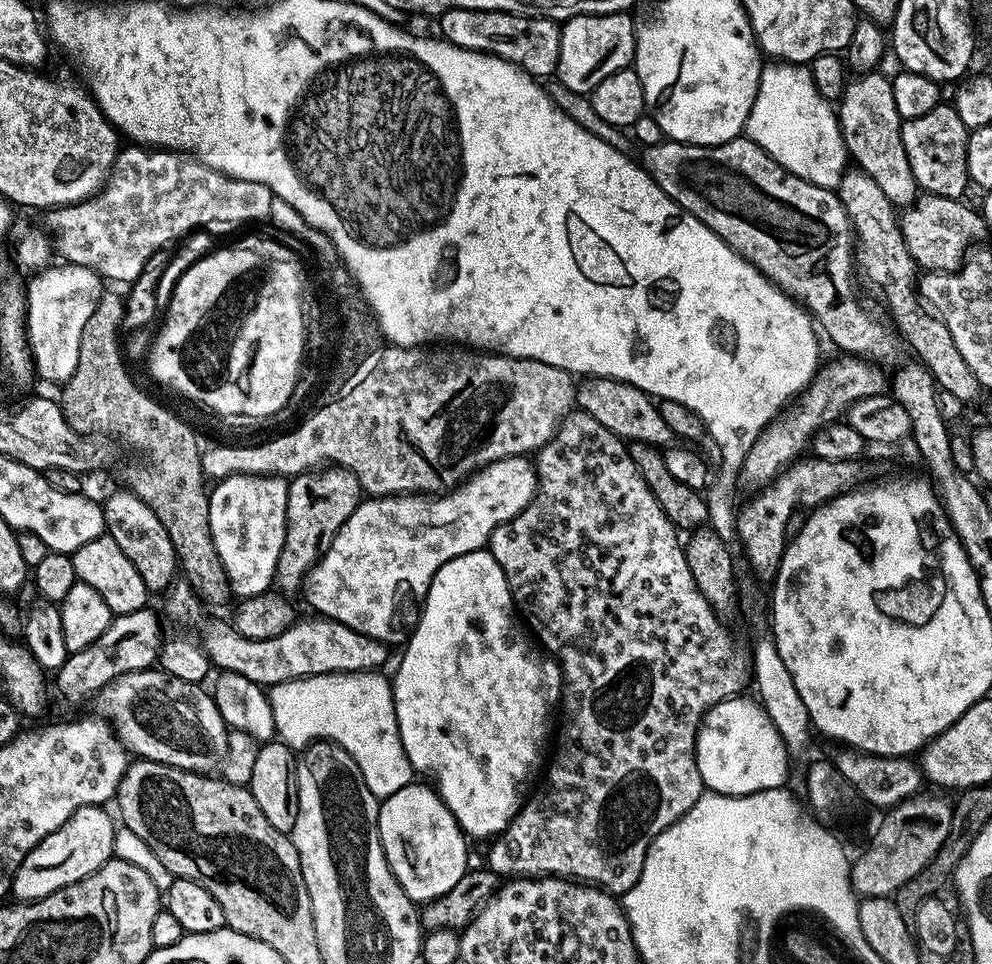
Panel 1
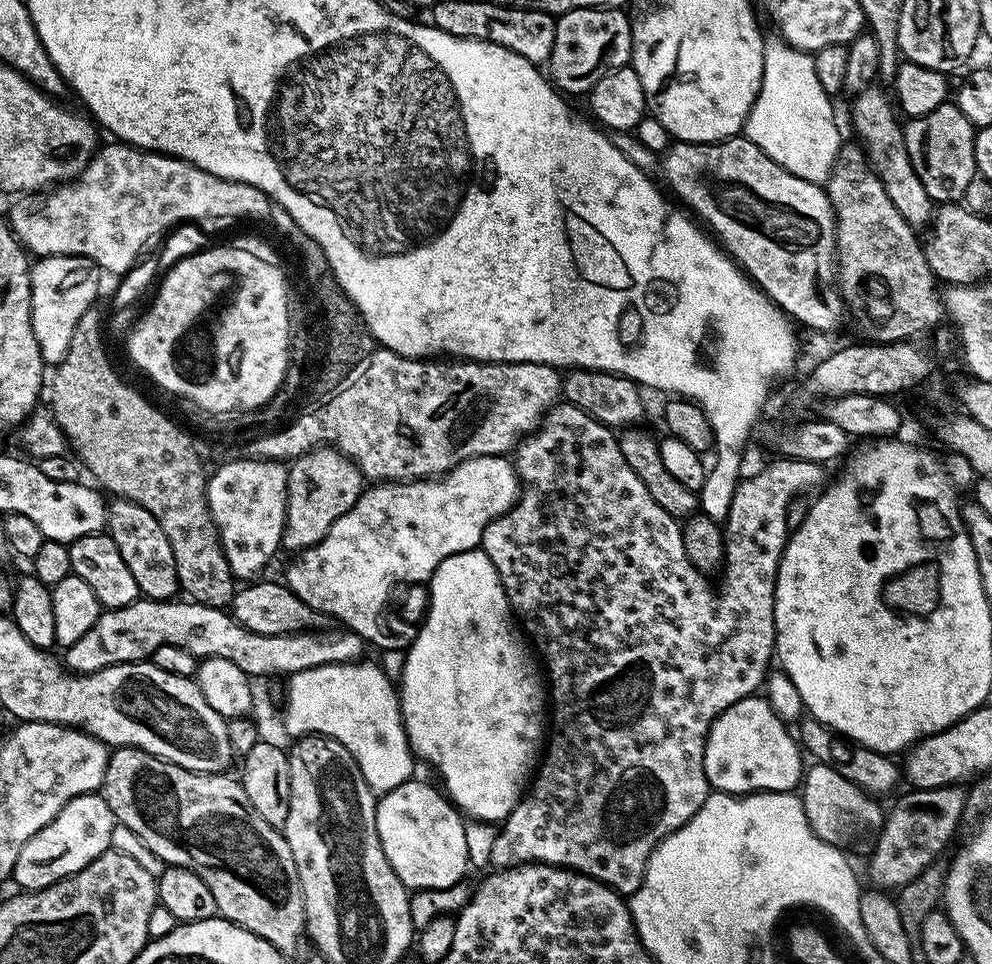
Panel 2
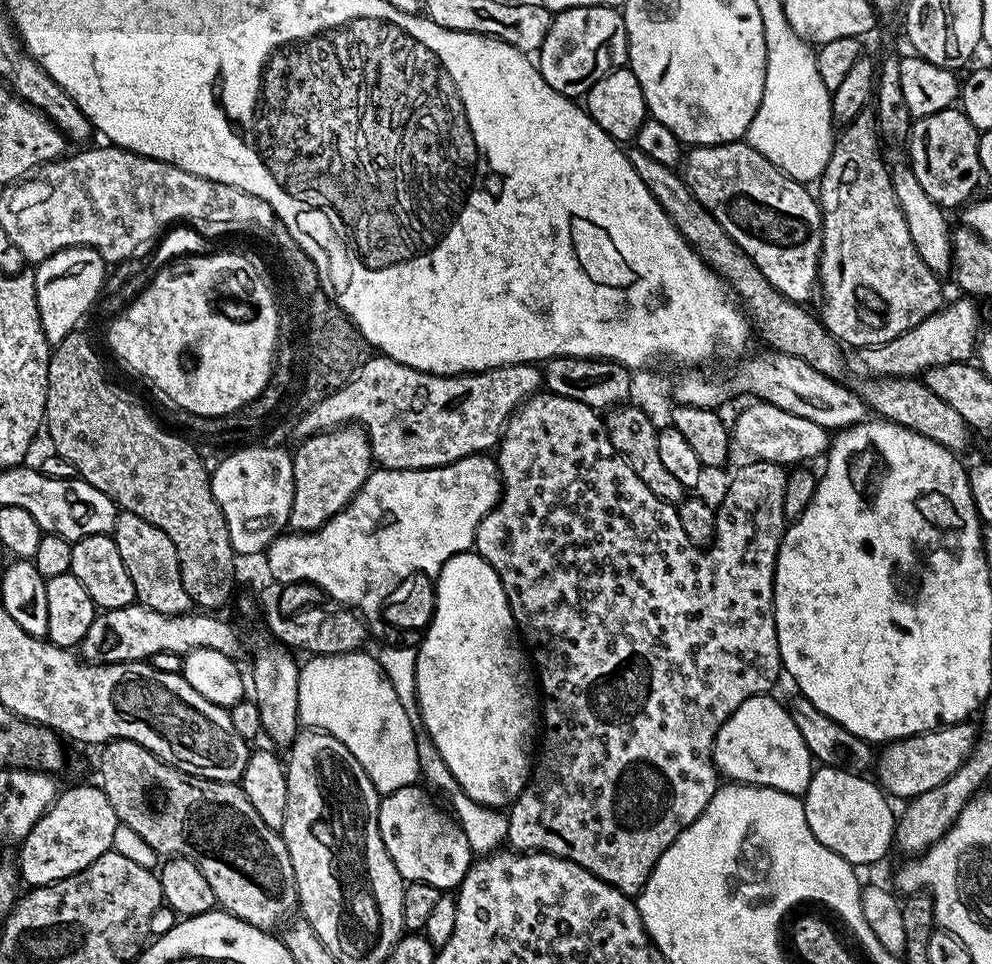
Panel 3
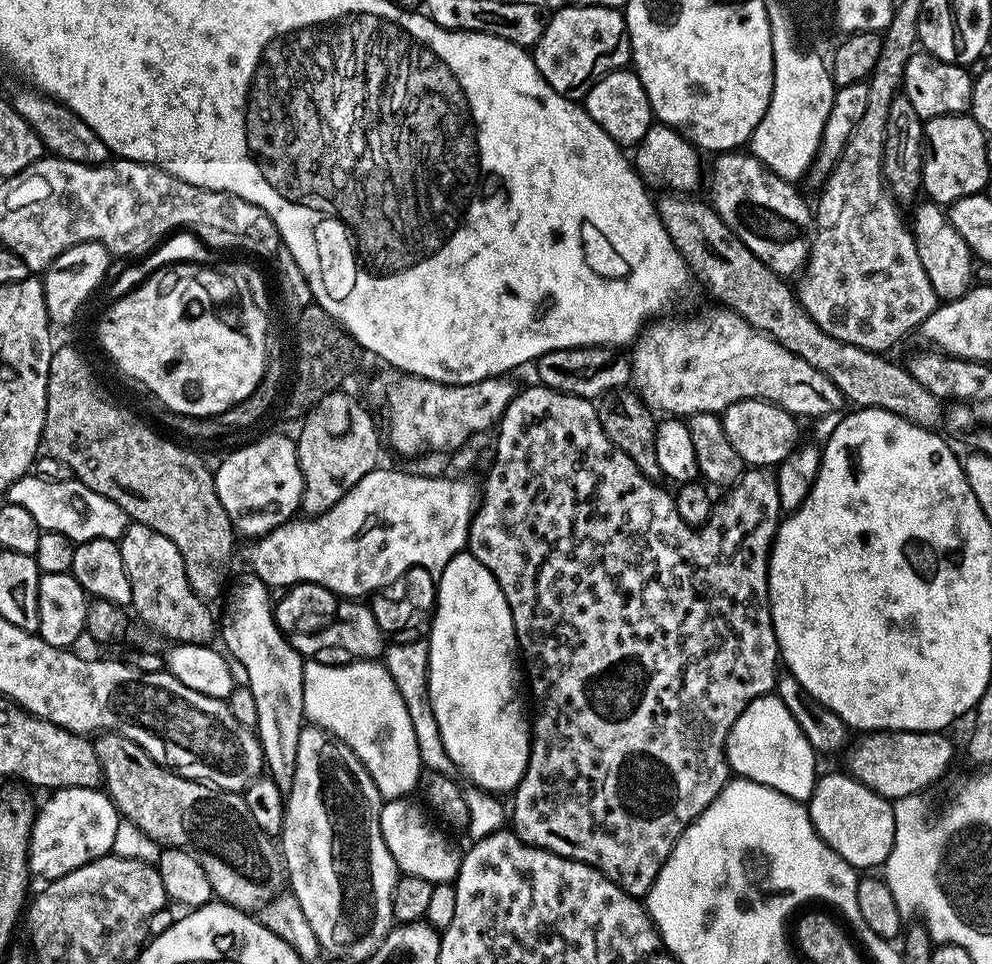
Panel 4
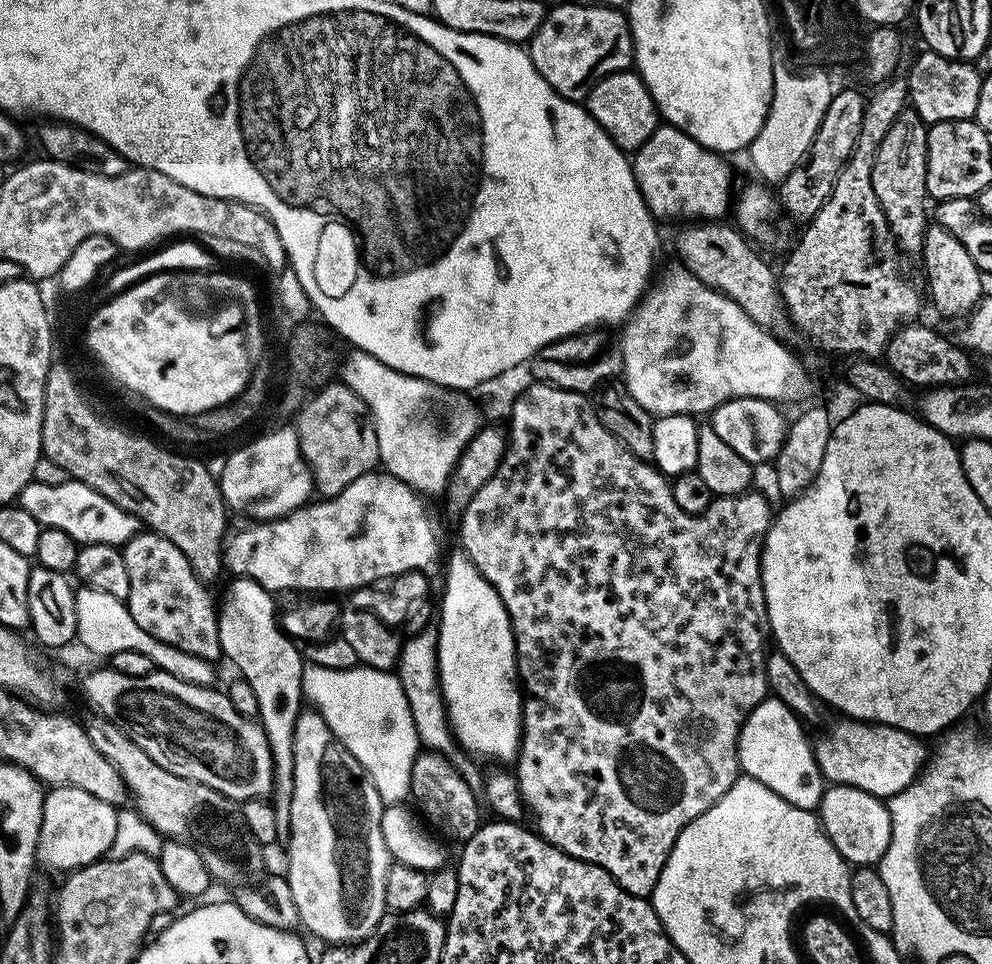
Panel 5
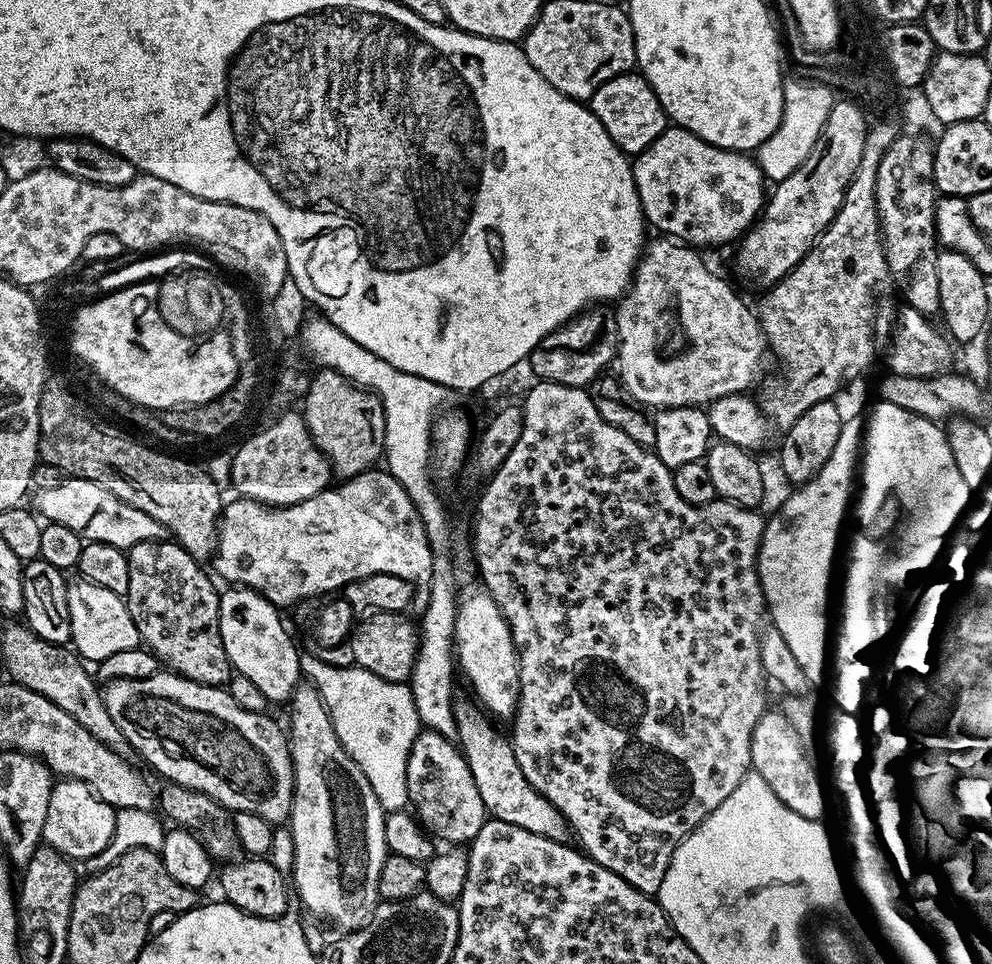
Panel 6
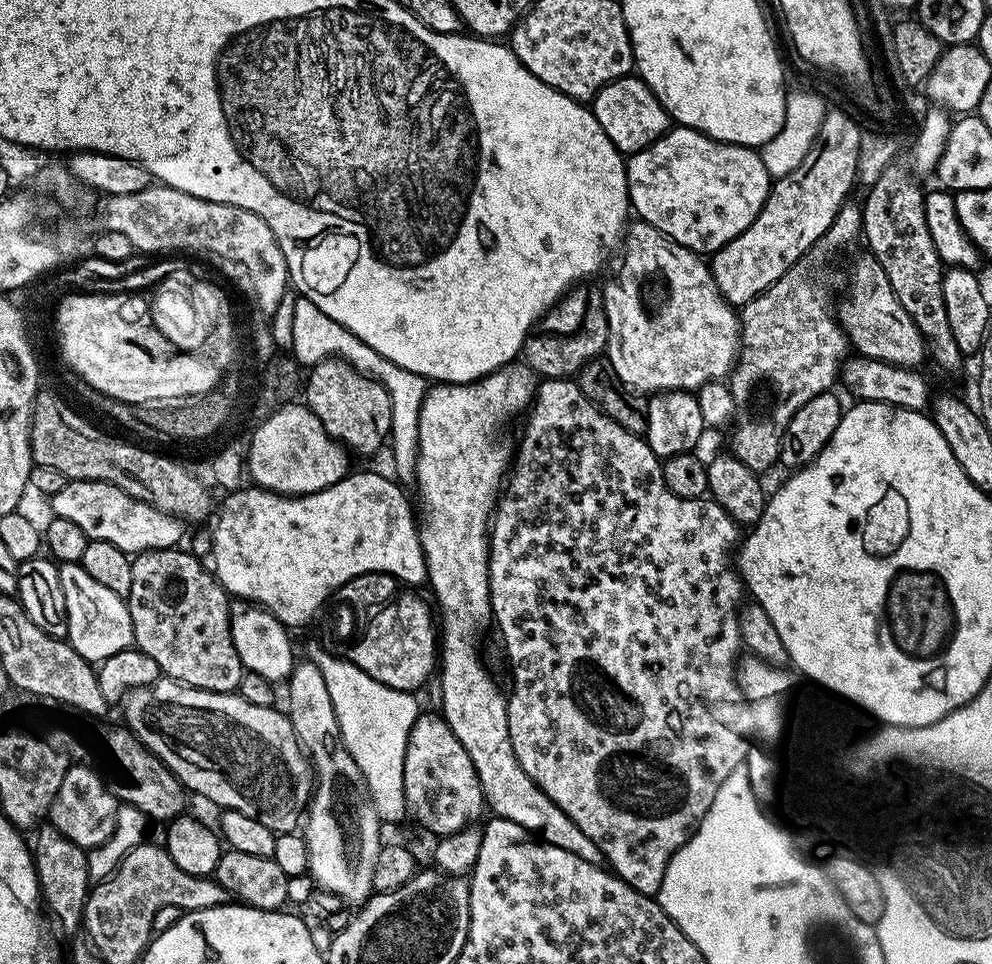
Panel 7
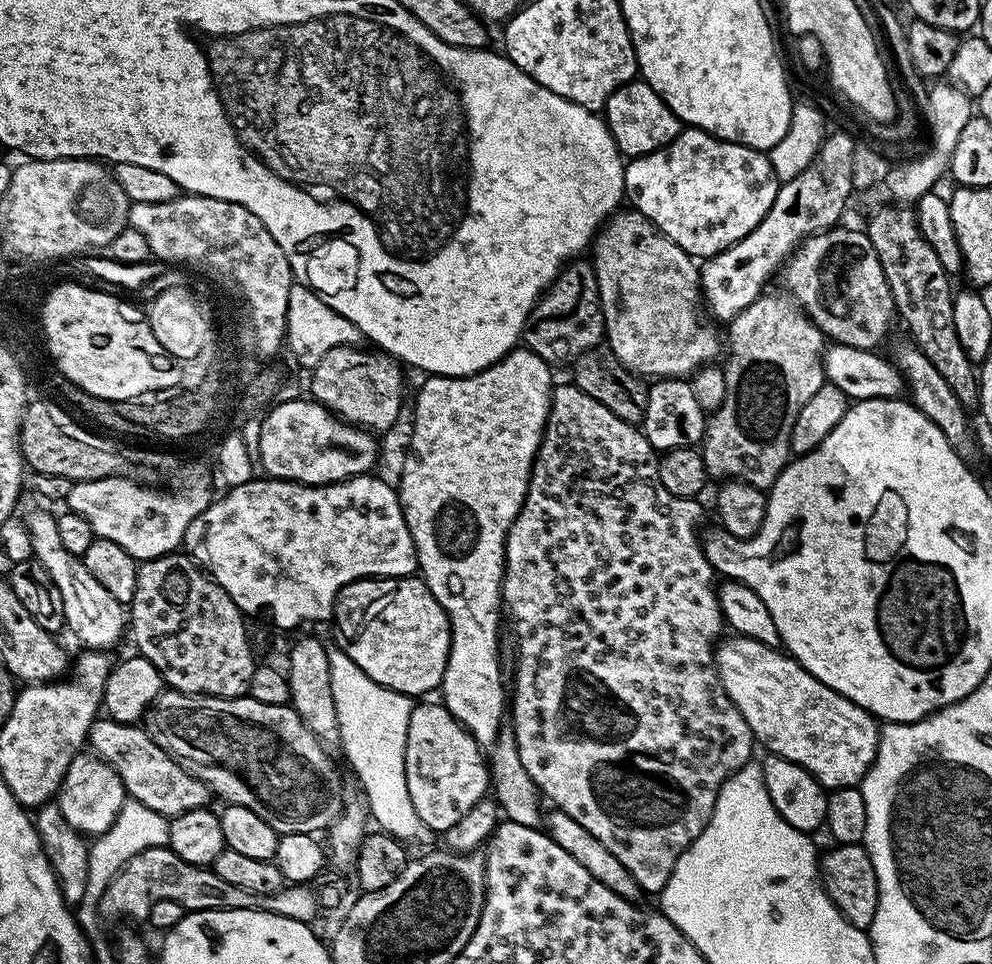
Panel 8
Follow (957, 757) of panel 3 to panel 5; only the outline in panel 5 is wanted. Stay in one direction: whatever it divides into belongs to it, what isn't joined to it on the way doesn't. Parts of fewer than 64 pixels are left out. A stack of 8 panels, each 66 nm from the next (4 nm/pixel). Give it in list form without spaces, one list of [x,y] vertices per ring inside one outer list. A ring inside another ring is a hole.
[[[840,718],[829,732],[815,737],[814,751],[820,775],[829,785],[857,787],[879,798],[891,798],[909,788],[925,771],[930,748],[923,739],[888,724],[874,724],[851,718]]]

